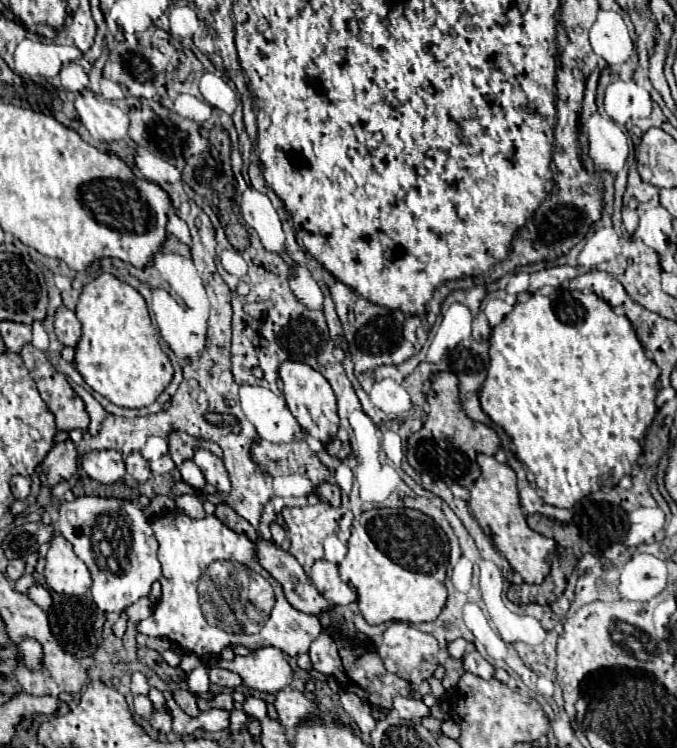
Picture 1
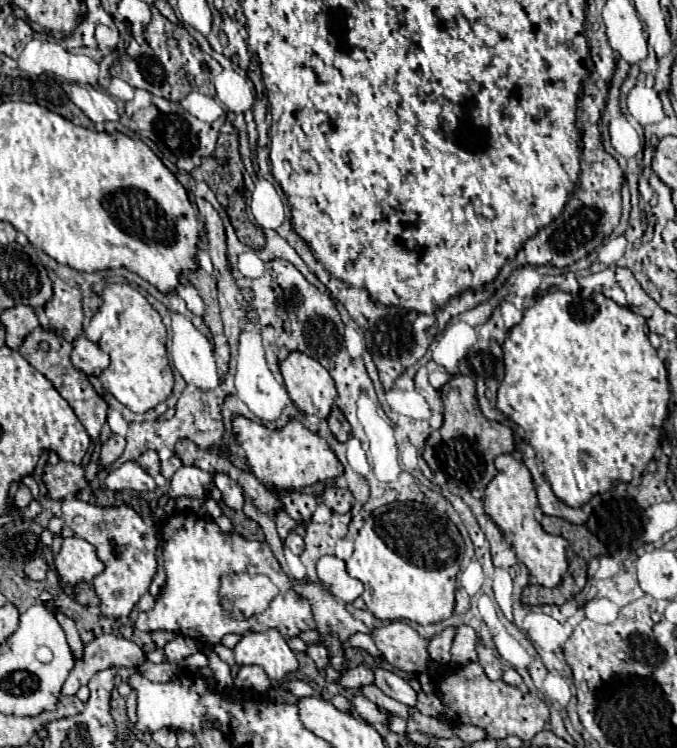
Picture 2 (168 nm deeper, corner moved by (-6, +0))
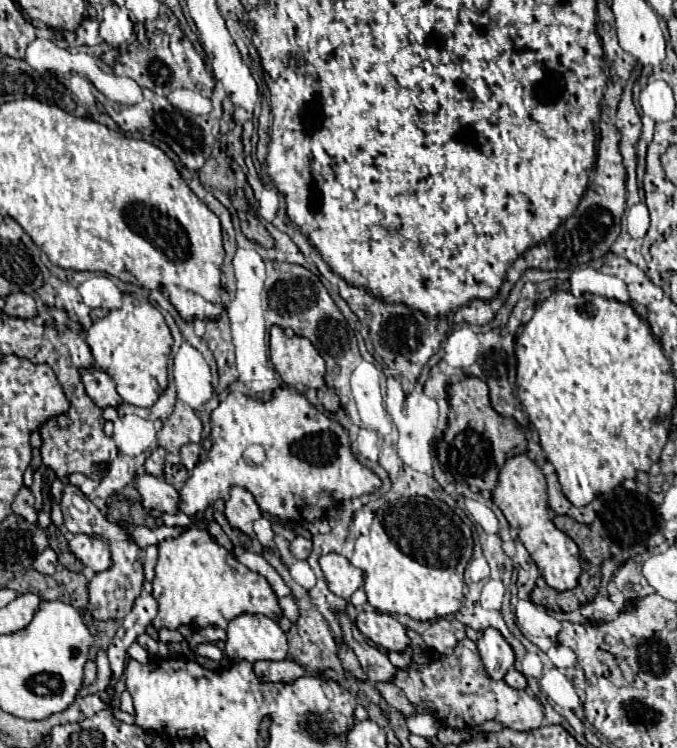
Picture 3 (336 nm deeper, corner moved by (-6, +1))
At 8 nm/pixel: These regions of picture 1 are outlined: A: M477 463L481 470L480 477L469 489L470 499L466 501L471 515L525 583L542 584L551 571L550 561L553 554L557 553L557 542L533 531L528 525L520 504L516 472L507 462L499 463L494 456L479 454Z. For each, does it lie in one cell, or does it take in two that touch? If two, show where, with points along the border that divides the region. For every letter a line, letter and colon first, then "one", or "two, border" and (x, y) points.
A: one

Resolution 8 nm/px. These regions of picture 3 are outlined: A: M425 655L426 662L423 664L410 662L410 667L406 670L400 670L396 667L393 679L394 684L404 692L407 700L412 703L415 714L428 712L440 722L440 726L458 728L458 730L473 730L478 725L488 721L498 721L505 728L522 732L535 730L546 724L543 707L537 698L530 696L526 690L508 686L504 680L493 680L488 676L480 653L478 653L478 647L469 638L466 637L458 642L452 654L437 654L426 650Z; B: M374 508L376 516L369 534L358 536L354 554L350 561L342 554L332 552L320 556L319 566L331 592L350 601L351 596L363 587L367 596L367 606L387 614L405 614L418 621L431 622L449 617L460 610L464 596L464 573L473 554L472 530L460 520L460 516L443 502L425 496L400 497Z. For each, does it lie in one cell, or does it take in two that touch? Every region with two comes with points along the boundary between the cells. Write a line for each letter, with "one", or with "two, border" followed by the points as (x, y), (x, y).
A: one
B: two, border (348, 561), (363, 574), (363, 586)

